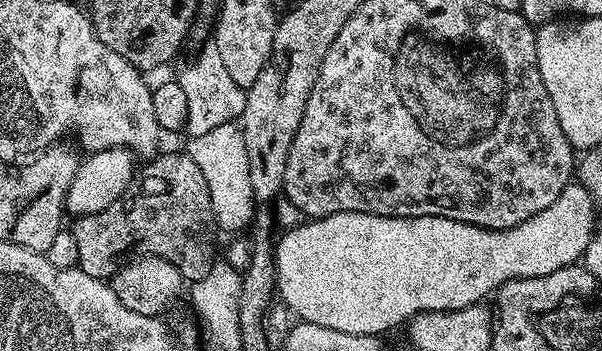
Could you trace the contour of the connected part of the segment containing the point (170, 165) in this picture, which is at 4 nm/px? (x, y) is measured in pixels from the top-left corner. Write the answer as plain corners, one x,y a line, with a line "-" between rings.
185,151
164,152
157,157
158,176
146,176
143,180
135,179
125,194
116,198
116,202
112,202
112,206
96,214
79,216
73,221
72,231
80,254
78,267
84,274
97,280
109,281
119,265
131,255
130,248
135,248
135,253
159,256
172,262
172,266
180,270
183,281
186,282
204,278
204,274
212,270
216,262
214,256
216,225
212,214
212,197
208,195
208,181
204,179
200,166
196,166
196,162
192,162
192,158

